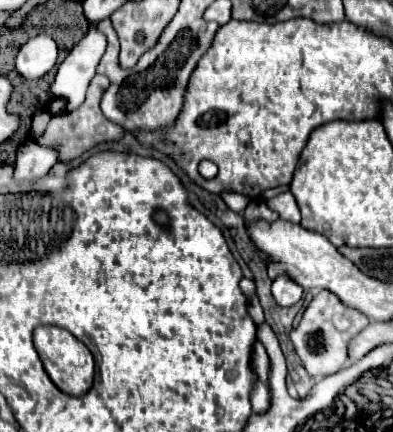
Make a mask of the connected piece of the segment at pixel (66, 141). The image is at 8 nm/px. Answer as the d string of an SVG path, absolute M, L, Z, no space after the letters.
M96 75L90 81L90 87L86 91L86 101L78 109L74 109L70 113L64 113L64 117L52 117L46 131L36 137L36 141L40 145L50 147L50 149L54 149L58 153L60 163L62 161L74 161L74 159L82 157L86 151L90 151L92 147L96 147L98 145L98 129L100 129L100 143L120 141L124 137L124 129L102 115L100 99L104 95L104 89L106 89L106 79L102 79L102 75Z

